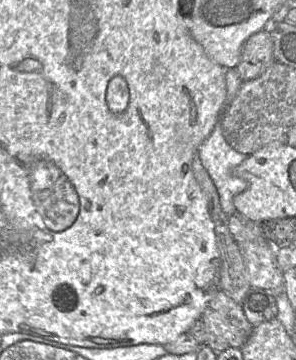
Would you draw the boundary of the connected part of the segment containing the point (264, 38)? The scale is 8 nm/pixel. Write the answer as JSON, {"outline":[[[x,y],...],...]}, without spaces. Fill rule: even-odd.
{"outline":[[[261,30],[252,34],[243,44],[241,59],[236,68],[243,81],[248,81],[258,77],[273,62],[277,61],[274,61],[272,38],[268,31]]]}

